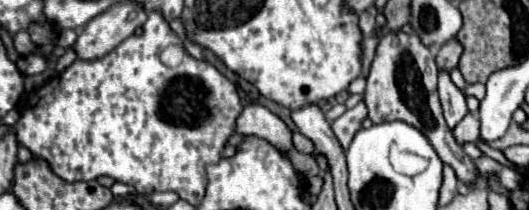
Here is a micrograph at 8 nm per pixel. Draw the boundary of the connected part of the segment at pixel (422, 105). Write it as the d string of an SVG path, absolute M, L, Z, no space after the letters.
M399 29L389 31L377 43L375 59L371 63L371 73L367 77L365 89L365 105L369 109L369 119L373 123L385 121L405 121L415 125L435 147L439 159L451 165L457 173L457 179L463 183L473 183L477 179L477 171L473 167L471 157L467 157L461 145L455 141L451 131L443 121L443 111L439 105L437 89L437 63L429 47L421 43L421 39L413 33L403 33Z

